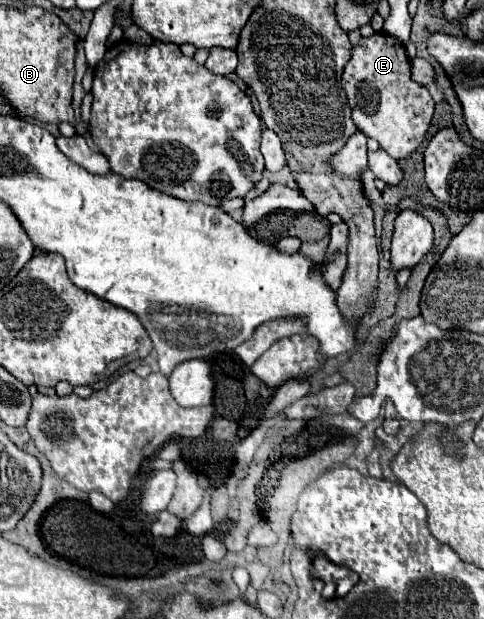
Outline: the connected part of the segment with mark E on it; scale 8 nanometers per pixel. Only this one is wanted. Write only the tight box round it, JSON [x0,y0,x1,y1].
[342,32,434,160]

